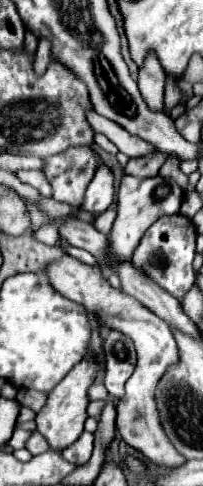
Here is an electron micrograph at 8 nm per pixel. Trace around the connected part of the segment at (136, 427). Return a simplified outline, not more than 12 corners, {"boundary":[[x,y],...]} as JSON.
{"boundary":[[63,256],[41,274],[133,340],[139,362],[117,402],[123,442],[183,466],[155,391],[179,362],[169,326],[111,288],[99,266]]}

